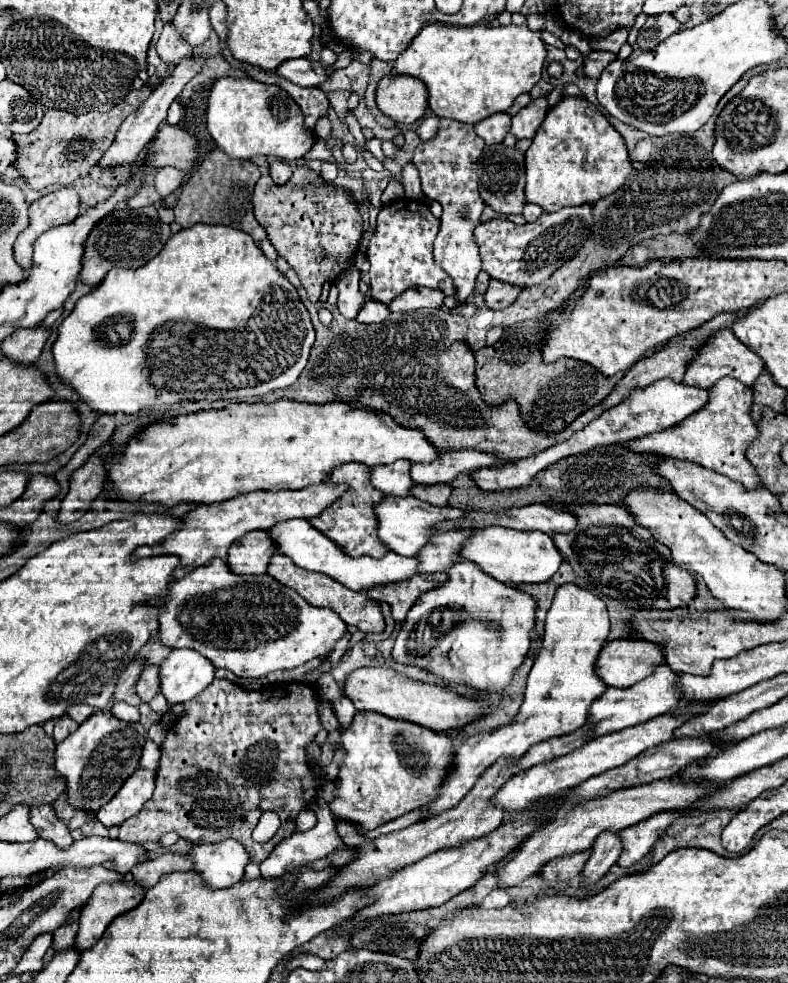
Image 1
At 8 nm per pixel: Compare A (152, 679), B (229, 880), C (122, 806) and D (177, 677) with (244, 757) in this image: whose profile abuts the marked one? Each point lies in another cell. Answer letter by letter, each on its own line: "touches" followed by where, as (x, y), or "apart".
A: apart
B: touches (227, 839)
C: touches (146, 802)
D: touches (200, 692)

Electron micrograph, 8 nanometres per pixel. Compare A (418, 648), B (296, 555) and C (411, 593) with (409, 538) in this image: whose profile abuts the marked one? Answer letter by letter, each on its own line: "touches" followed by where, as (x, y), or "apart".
A: apart
B: touches (402, 554)
C: apart

